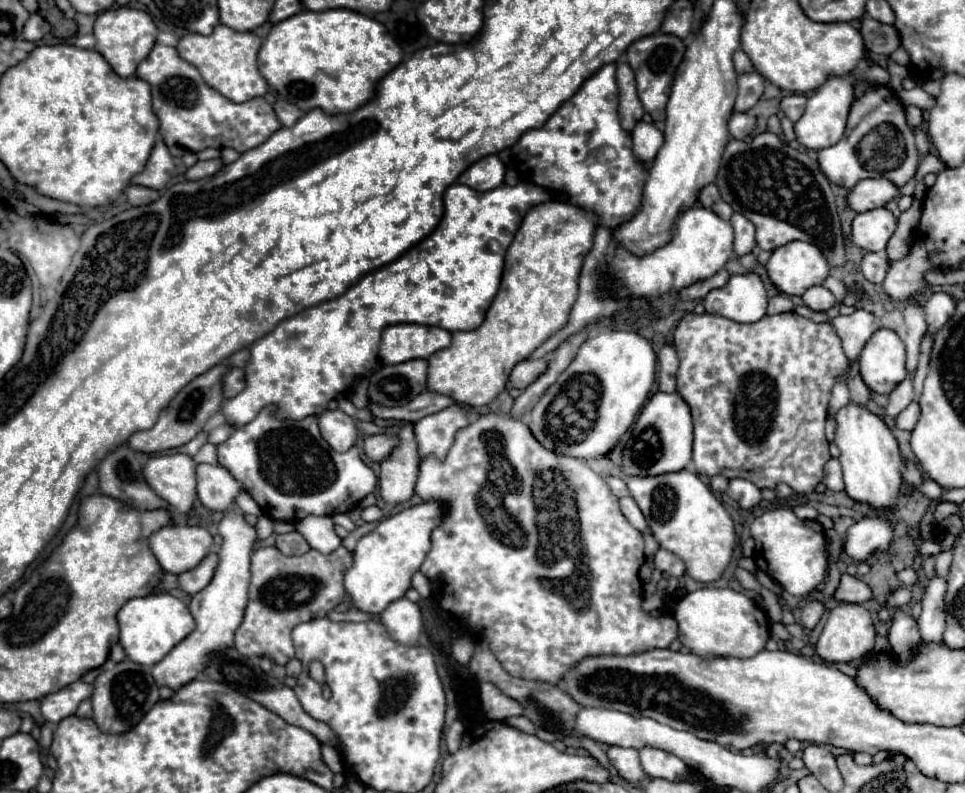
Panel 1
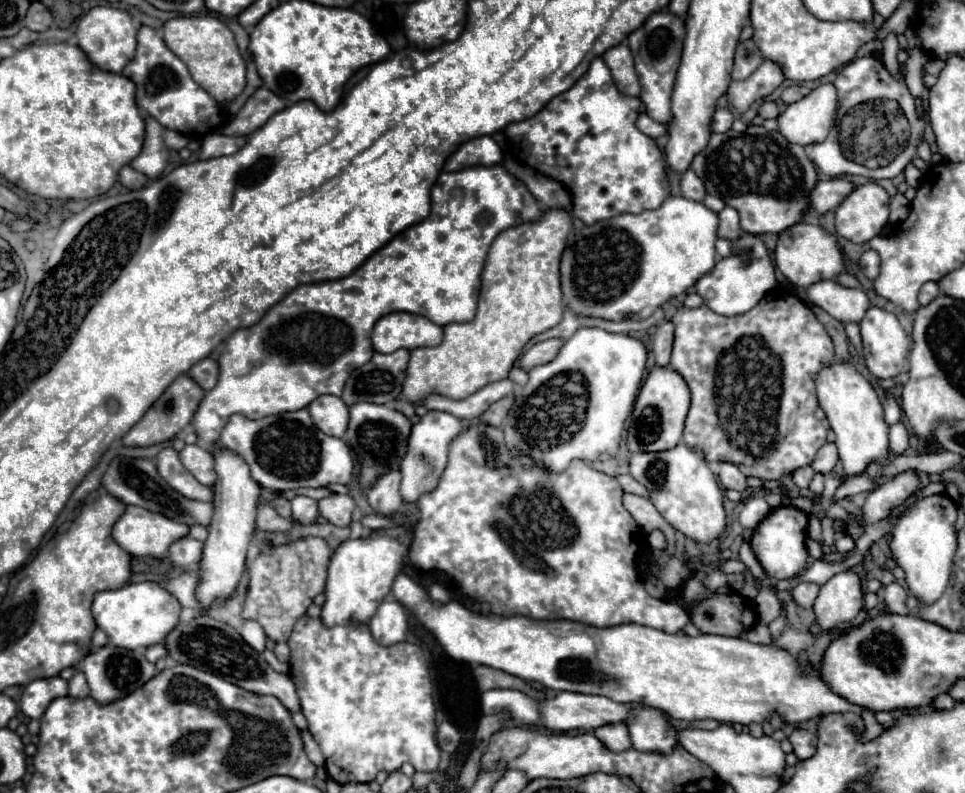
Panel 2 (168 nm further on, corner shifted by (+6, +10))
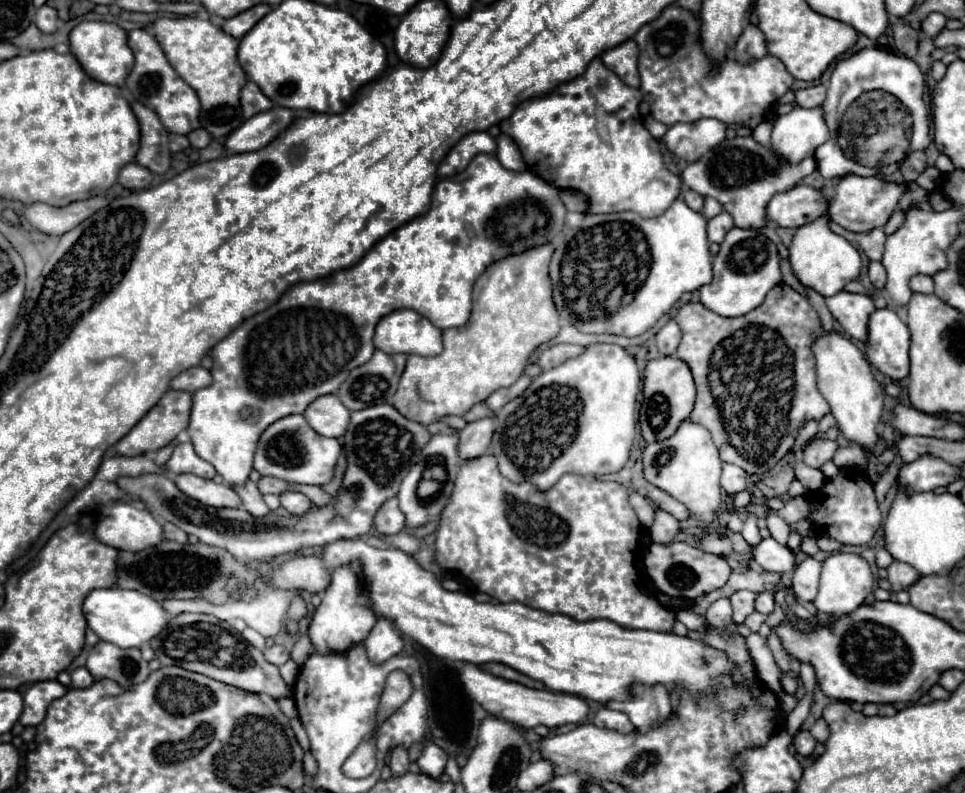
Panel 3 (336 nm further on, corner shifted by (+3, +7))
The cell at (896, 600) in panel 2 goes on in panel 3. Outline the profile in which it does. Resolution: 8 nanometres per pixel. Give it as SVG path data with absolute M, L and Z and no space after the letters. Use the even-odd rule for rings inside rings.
M893 561L889 567L887 567L887 571L889 571L889 583L891 583L891 591L893 593L899 593L899 591L905 591L905 589L909 589L913 583L917 583L917 579L919 579L919 575L917 575L917 571L911 567L911 565L907 565L907 563L899 563L899 561Z

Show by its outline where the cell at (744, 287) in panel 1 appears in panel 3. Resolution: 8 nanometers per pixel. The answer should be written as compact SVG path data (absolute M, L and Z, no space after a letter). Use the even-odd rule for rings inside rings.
M769 241L769 263L761 263L759 267L751 267L751 269L745 267L745 271L737 271L729 263L713 263L713 281L703 285L699 289L699 295L701 295L701 303L707 309L711 309L713 313L717 313L721 317L741 317L741 315L753 311L755 307L759 307L763 303L765 295L777 283L781 283L779 255L777 255L777 247Z

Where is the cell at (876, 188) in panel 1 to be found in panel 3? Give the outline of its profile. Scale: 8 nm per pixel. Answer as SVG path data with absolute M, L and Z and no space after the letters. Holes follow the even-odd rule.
M797 185L795 189L775 195L767 205L769 221L781 227L797 229L805 223L823 217L829 209L829 197L821 189L809 185Z

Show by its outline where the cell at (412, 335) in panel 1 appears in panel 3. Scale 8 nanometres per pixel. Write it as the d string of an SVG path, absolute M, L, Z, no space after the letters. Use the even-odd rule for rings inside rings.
M399 309L385 315L375 329L375 347L389 355L439 355L443 351L441 329L411 309Z

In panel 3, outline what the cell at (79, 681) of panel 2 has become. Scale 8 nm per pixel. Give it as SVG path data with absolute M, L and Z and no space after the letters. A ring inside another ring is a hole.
M79 667L71 673L71 687L73 689L85 689L85 687L91 687L93 683L95 683L95 679L91 677L91 673L85 667Z

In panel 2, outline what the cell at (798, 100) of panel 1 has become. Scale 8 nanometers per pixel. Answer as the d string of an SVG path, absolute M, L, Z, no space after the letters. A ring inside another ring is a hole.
M794 84L794 86L790 86L790 88L786 88L786 90L782 92L782 102L784 102L784 104L792 104L792 102L798 102L798 100L802 100L804 96L808 96L810 92L812 92L810 88Z

